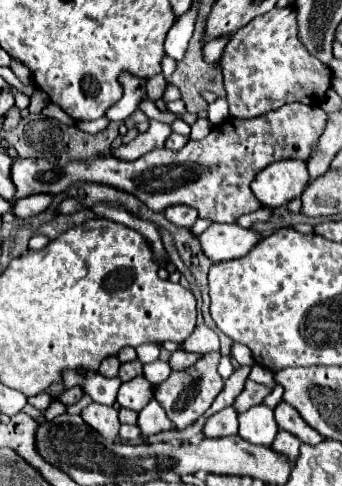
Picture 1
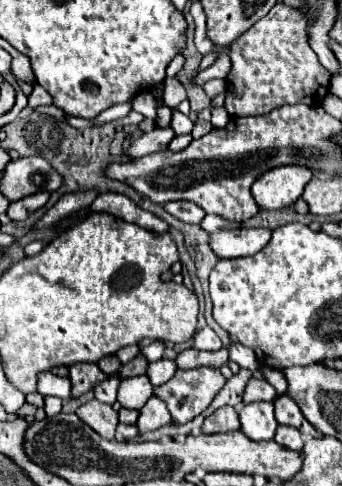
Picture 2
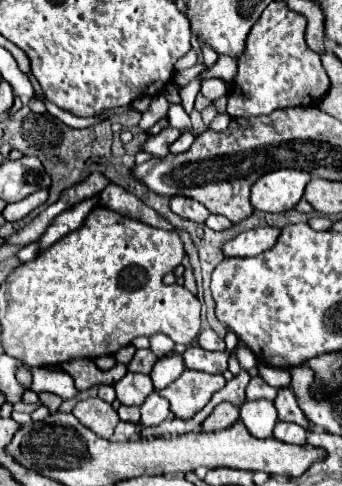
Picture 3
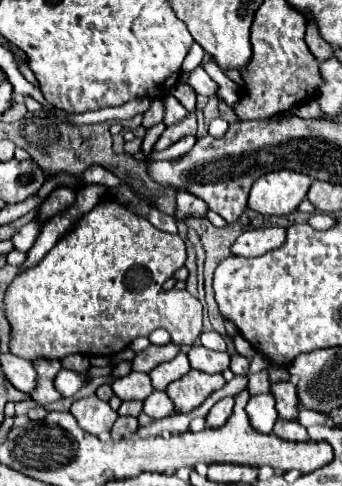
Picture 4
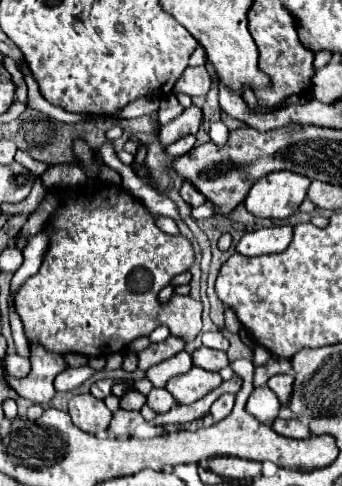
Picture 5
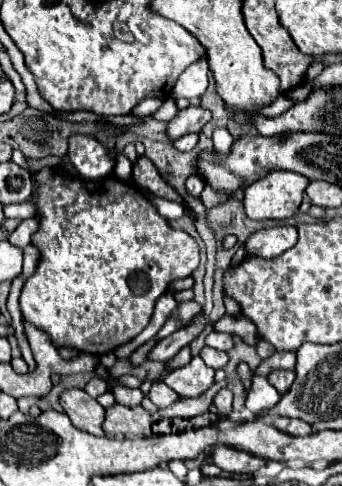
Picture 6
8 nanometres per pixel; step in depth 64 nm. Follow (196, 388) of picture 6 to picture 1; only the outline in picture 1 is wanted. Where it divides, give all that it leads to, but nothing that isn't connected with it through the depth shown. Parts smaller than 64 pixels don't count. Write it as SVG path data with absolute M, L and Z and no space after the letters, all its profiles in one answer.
M208 352L208 354L200 356L196 360L196 364L192 364L190 368L186 368L182 372L172 372L164 382L160 382L154 388L154 398L166 410L174 428L184 430L184 428L192 426L212 406L214 398L220 394L224 380L216 372L218 360L220 360L220 352Z

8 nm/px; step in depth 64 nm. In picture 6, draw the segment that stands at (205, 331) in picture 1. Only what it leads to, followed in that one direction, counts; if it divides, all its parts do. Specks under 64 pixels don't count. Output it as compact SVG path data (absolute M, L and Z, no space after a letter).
M210 332L208 336L206 336L206 346L210 346L210 348L216 348L216 350L230 350L232 346L234 346L234 342L232 342L232 336L230 334L224 334L224 332Z

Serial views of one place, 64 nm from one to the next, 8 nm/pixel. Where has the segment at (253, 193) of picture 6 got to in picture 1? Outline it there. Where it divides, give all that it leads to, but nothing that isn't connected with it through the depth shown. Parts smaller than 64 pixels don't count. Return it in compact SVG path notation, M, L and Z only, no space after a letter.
M278 160L256 174L250 188L264 206L286 206L308 186L308 170L302 160Z

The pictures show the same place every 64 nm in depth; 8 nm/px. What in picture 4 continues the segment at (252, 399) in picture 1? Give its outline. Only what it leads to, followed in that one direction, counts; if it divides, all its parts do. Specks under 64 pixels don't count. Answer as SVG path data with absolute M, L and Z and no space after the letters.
M262 370L262 372L250 376L248 392L250 392L250 396L256 396L256 394L270 394L270 382L268 382L268 372L266 372L266 370Z

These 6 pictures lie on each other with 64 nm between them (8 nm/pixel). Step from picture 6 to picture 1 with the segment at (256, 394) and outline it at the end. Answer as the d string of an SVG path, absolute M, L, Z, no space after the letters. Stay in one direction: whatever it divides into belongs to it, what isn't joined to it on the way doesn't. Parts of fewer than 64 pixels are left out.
M258 404L256 408L250 408L248 412L242 412L238 422L240 422L238 436L248 440L250 444L270 446L274 442L276 434L278 434L274 412L264 404Z

